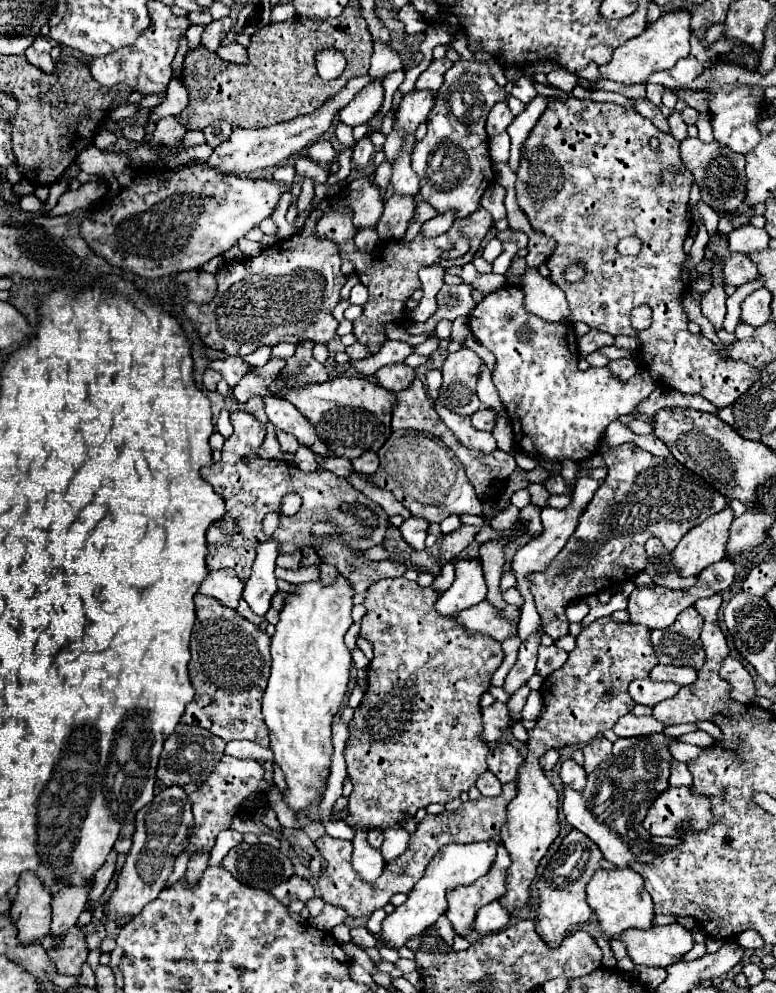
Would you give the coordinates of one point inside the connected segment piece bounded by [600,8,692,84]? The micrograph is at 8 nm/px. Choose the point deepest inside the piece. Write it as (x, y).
(663, 43)

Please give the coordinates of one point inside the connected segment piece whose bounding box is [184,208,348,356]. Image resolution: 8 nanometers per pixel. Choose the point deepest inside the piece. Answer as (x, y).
(287, 293)

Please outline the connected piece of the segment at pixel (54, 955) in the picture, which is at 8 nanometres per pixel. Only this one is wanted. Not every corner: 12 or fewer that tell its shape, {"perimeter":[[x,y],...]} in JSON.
{"perimeter":[[72,926],[54,948],[52,936],[40,944],[48,948],[58,974],[80,974],[88,956],[78,926]]}

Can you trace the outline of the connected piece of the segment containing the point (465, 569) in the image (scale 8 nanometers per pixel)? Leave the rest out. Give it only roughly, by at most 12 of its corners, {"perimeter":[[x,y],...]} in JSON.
{"perimeter":[[458,560],[436,612],[454,618],[486,598],[478,560]]}

